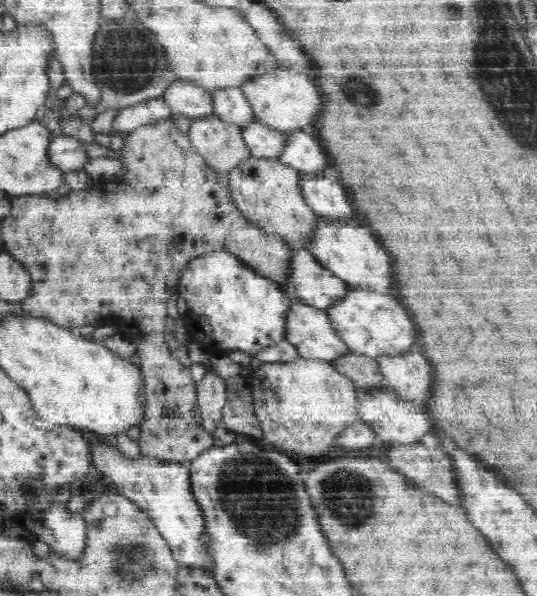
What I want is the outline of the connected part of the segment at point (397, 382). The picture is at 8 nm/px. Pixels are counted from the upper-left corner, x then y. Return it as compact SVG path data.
M422 354L378 359L387 387L405 401L426 408L432 390L432 366Z

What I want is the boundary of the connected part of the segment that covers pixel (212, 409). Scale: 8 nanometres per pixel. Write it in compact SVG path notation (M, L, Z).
M210 370L197 382L197 406L204 418L218 420L227 404L227 380Z

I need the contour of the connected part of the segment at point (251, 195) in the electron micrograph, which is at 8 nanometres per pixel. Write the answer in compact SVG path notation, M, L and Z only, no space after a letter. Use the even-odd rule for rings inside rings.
M250 158L238 168L228 173L232 194L231 202L254 225L265 231L281 236L288 245L294 247L312 248L316 235L316 228L322 217L310 208L302 194L302 181L300 174L294 168L274 160L260 160Z

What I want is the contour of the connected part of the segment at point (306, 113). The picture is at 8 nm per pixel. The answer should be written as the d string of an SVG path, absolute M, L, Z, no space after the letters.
M282 70L277 74L264 75L262 78L254 79L252 83L245 84L241 89L248 97L255 110L256 119L261 124L288 135L302 131L304 126L314 125L312 122L318 120L320 110L324 106L324 96L322 96L320 88L306 74L292 74L292 72Z

